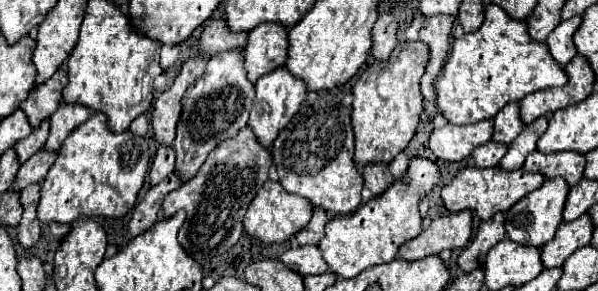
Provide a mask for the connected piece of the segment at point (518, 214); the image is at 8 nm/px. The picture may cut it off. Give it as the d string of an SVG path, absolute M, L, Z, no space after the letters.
M560 177L558 179L546 179L540 189L528 193L512 209L508 209L506 233L508 233L510 241L520 243L520 245L532 245L532 247L542 247L544 243L548 243L554 237L558 225L562 223L562 211L564 211L568 189L570 187Z

